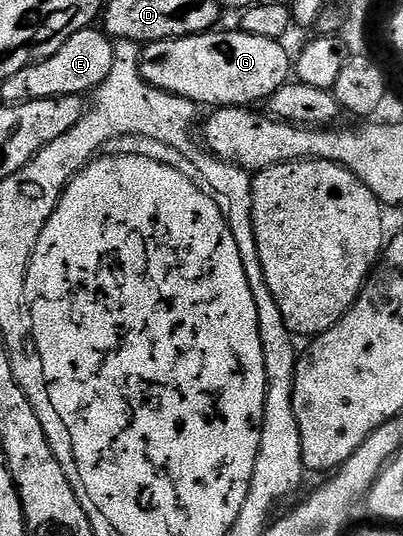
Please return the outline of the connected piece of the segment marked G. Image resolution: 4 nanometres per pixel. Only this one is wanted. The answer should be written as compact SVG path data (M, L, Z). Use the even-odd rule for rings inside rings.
M213 29L202 35L191 35L181 39L167 39L147 44L140 52L140 72L144 79L163 91L169 91L184 99L189 99L191 103L197 105L205 103L208 109L260 105L271 99L279 87L289 82L294 63L290 55L288 59L288 51L283 47L285 44L281 40L254 37L239 29L220 30Z

